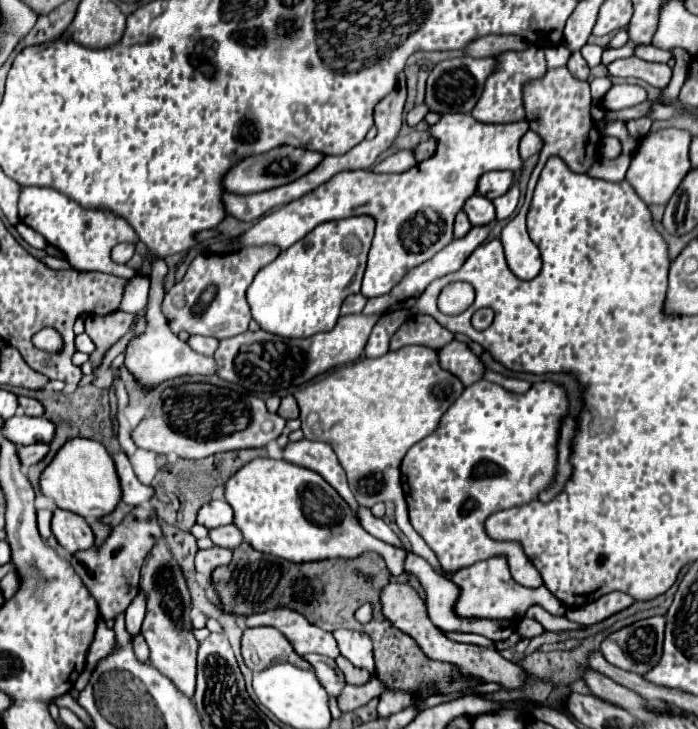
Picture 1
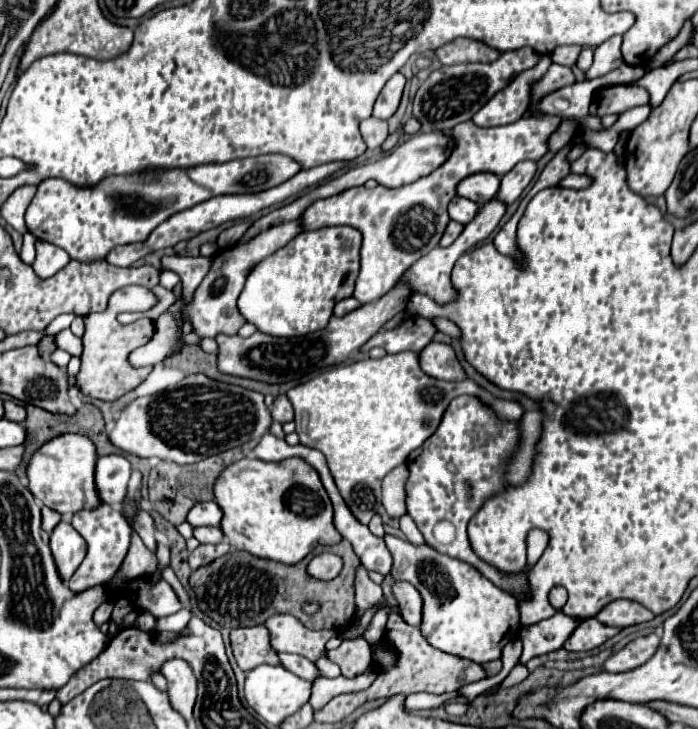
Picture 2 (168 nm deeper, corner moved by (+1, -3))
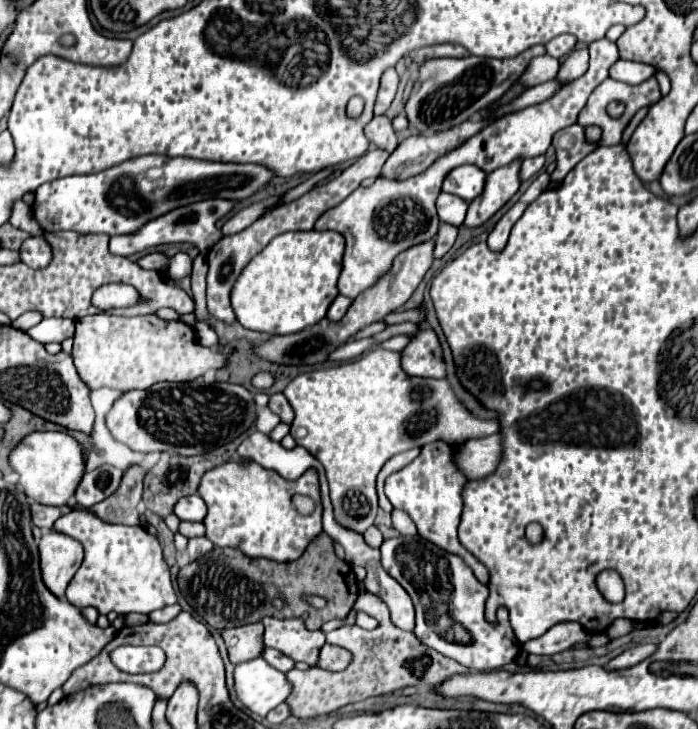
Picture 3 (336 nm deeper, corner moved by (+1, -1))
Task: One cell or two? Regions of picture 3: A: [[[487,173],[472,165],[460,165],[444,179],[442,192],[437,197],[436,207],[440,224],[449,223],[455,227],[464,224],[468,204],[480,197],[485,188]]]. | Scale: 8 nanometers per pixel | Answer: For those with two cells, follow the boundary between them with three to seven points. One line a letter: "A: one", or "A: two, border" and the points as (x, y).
A: two, border (442, 192), (456, 194), (467, 204)

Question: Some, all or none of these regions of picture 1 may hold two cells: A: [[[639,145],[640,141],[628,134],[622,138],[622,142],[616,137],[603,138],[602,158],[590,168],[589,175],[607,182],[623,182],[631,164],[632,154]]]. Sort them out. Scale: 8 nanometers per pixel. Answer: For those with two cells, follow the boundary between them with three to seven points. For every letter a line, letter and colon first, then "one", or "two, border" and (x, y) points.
A: two, border (622, 142), (621, 152), (615, 158), (602, 157)

